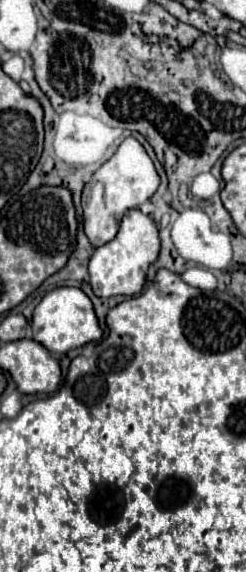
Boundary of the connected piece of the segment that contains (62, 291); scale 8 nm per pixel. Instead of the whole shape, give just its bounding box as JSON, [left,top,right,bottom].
[32,286,104,356]

